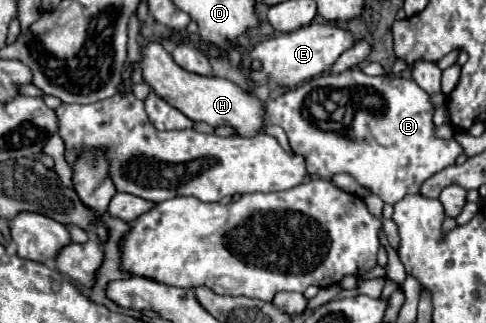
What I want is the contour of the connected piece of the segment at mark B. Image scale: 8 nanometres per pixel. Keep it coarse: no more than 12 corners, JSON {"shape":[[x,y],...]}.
{"shape":[[325,72],[265,102],[309,174],[395,204],[455,164],[415,80]]}

